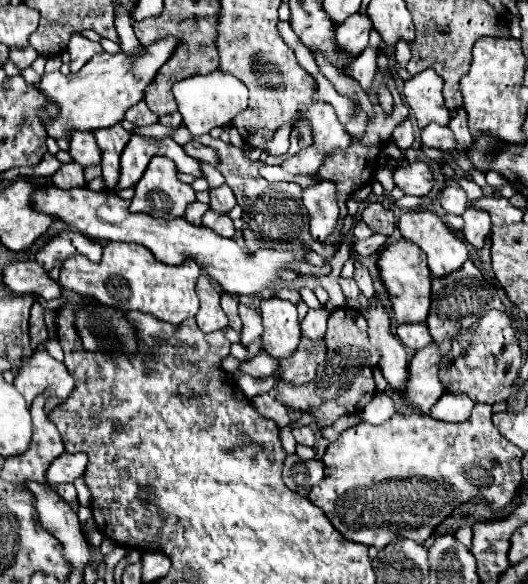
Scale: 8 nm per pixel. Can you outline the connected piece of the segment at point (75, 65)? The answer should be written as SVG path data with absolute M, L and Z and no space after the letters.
M74 32L68 44L68 52L70 52L70 70L78 72L94 54L102 54L104 48L98 42L90 42L88 38L84 38L80 32Z

